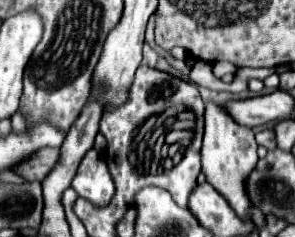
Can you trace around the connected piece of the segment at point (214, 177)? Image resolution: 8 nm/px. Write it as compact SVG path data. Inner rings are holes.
M206 104L206 128L204 128L204 142L202 142L202 174L206 182L212 184L234 208L238 218L250 220L250 198L246 192L246 180L258 162L256 154L256 140L254 132L246 126L238 126L228 114L222 110L220 104Z

